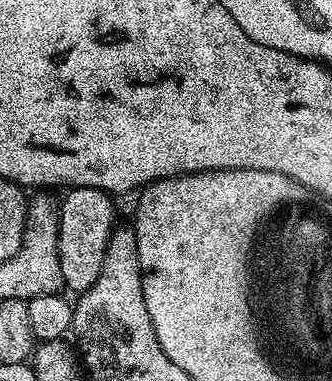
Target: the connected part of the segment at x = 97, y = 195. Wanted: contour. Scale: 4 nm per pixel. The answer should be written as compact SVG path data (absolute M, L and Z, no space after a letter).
M70 188L64 193L65 197L60 197L59 200L59 266L63 269L63 282L68 291L73 291L73 294L86 292L95 282L95 278L99 278L99 270L103 267L103 254L107 254L107 242L111 238L115 221L113 221L113 200L114 197L110 193L99 190L98 188Z

